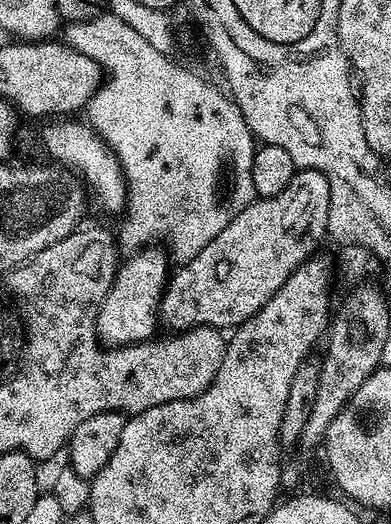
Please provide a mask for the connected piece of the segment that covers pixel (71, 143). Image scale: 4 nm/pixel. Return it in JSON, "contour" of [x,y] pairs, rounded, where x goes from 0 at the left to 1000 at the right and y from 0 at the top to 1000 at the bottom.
{"contour":[[[143,225],[115,237],[123,239],[115,240],[113,254],[105,256],[102,267],[113,273],[115,286],[123,288],[125,302],[120,300],[120,303],[199,332],[202,342],[223,353],[230,366],[230,357],[235,357],[235,366],[246,372],[248,385],[256,387],[271,403],[315,406],[327,378],[327,353],[317,349],[317,334],[312,332],[307,313],[297,305],[294,294],[276,284],[276,277],[266,273],[266,265],[258,263],[253,252],[223,235],[207,233],[207,237],[202,237],[194,225]]]}

